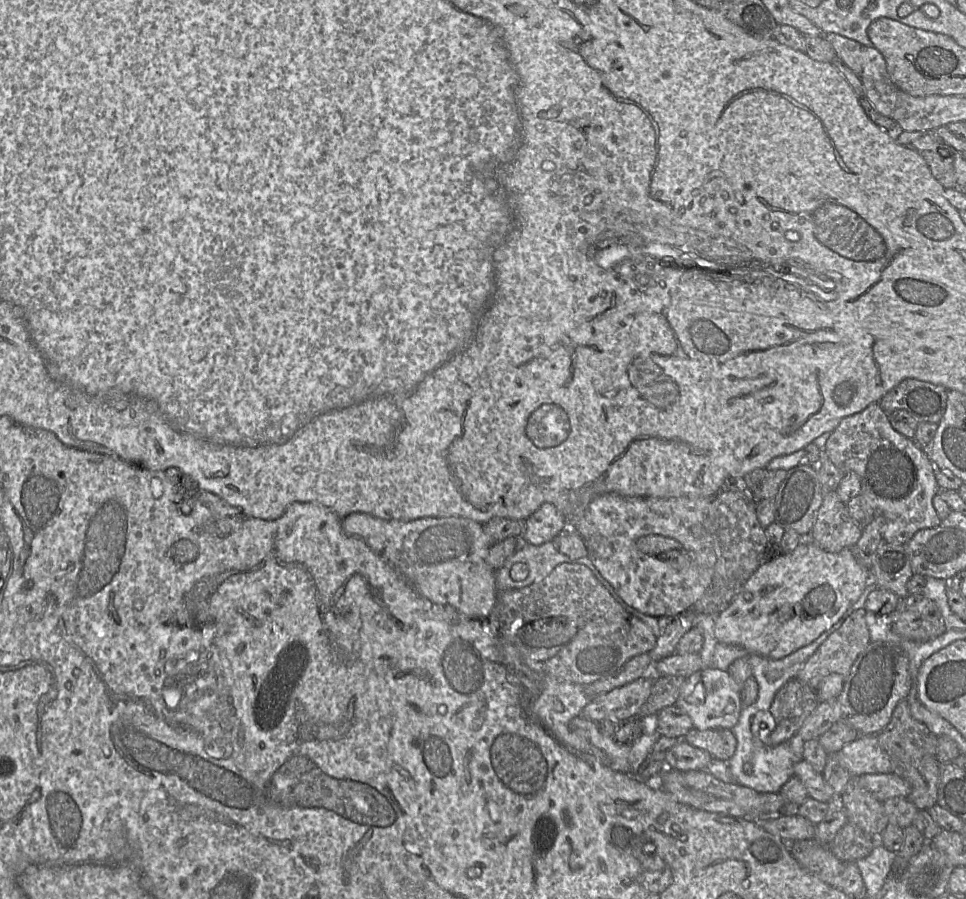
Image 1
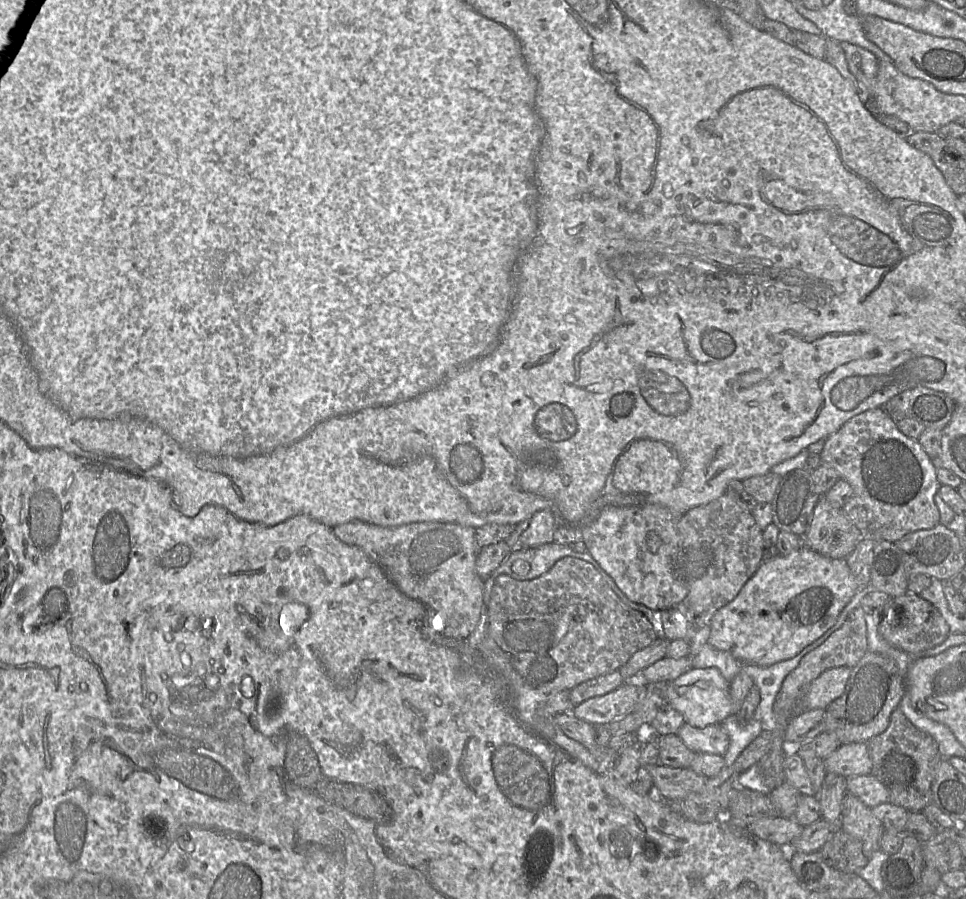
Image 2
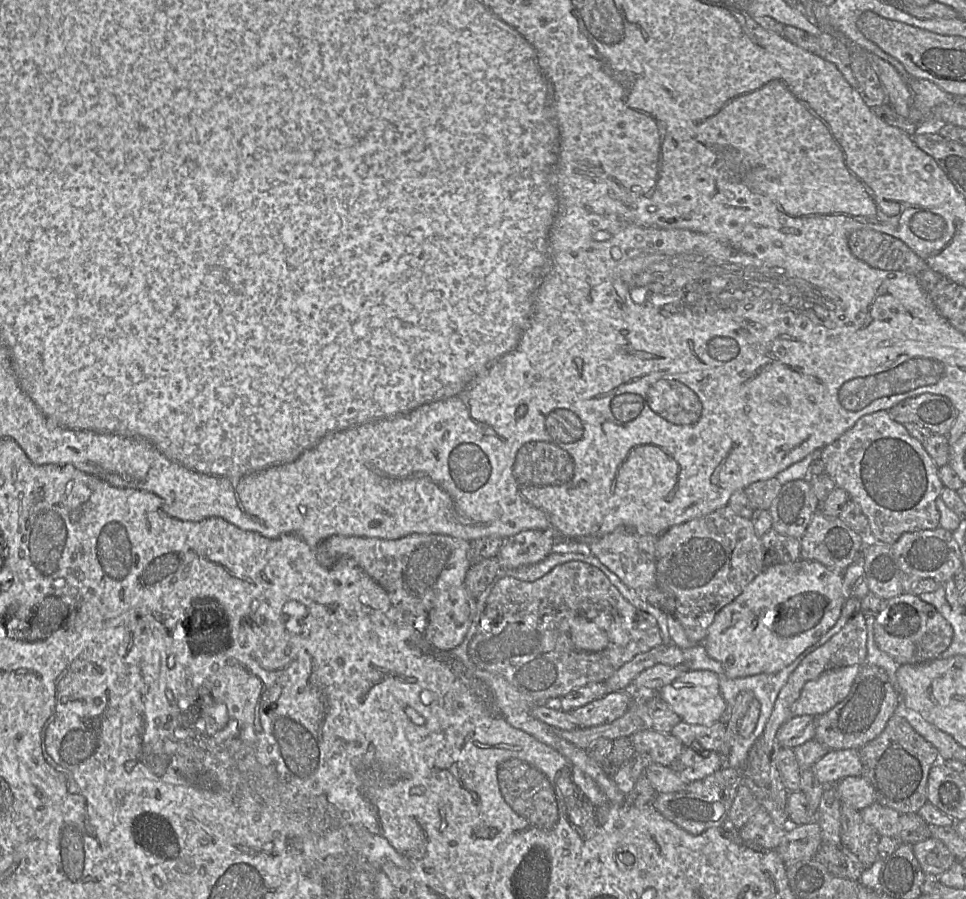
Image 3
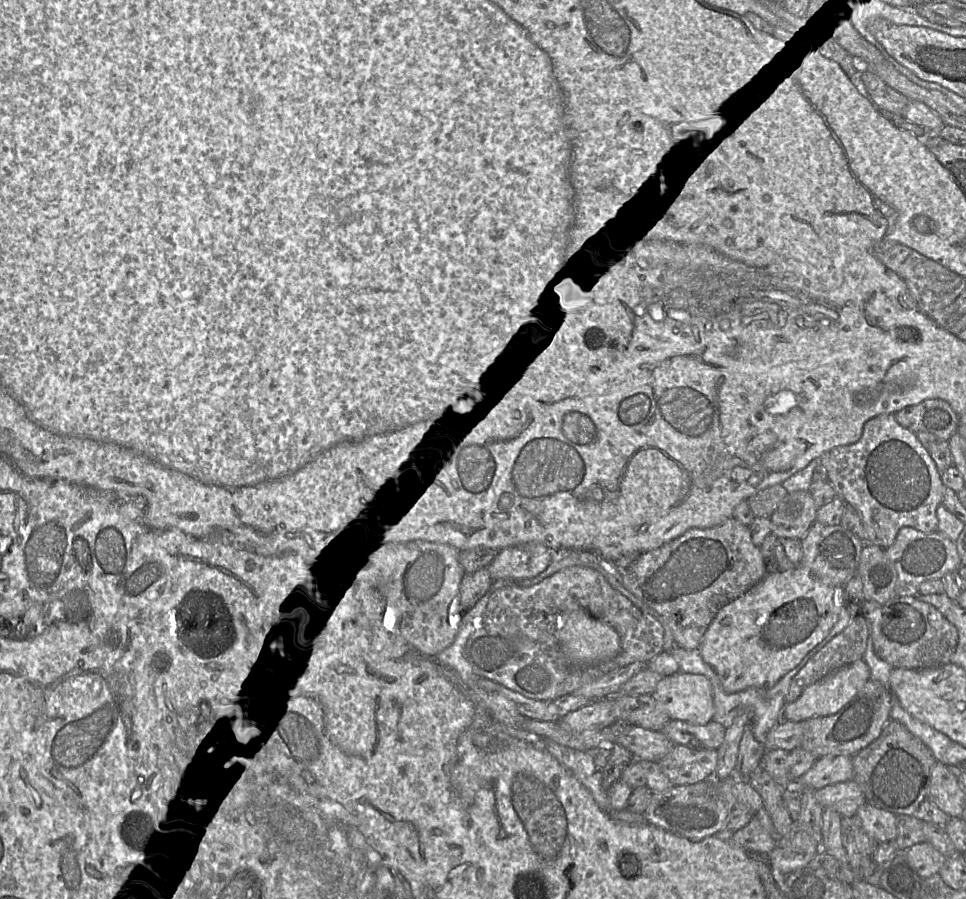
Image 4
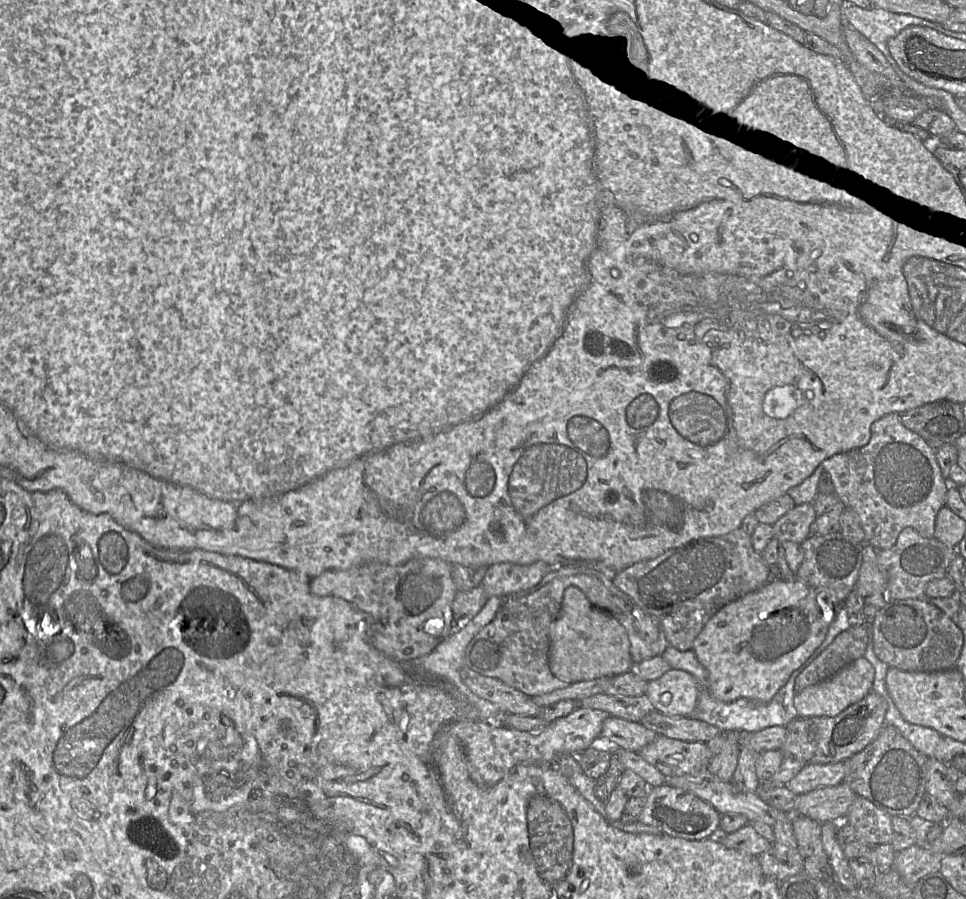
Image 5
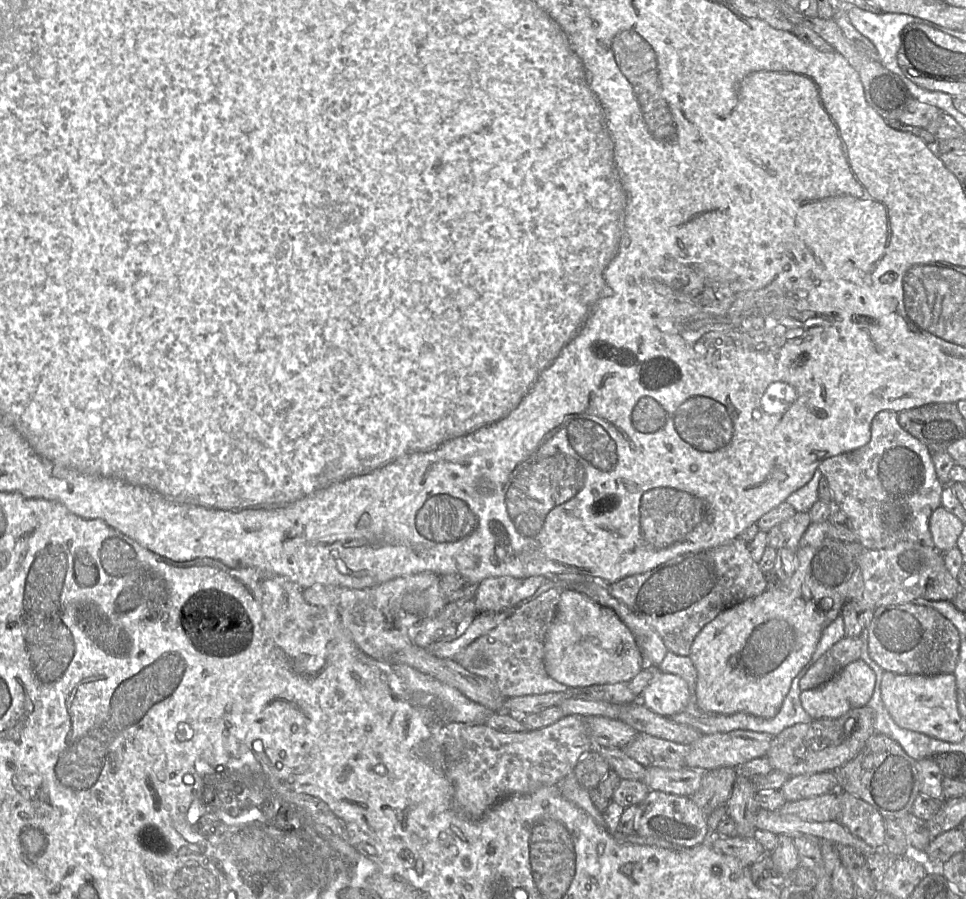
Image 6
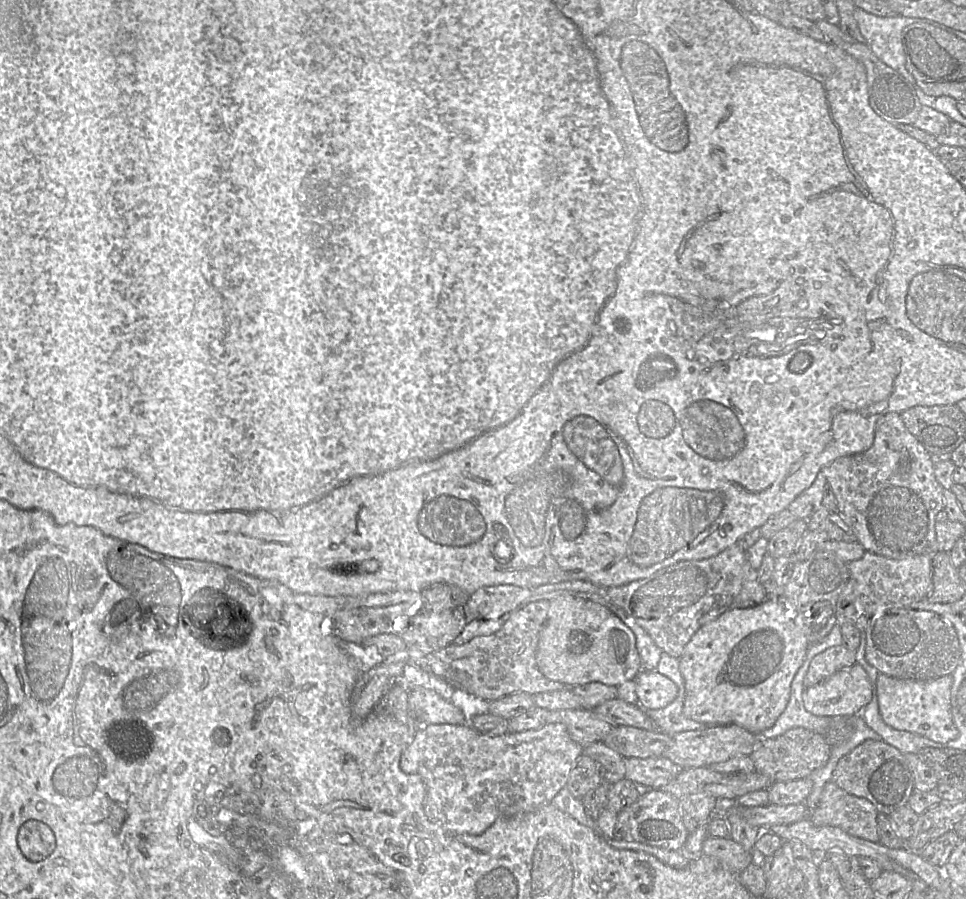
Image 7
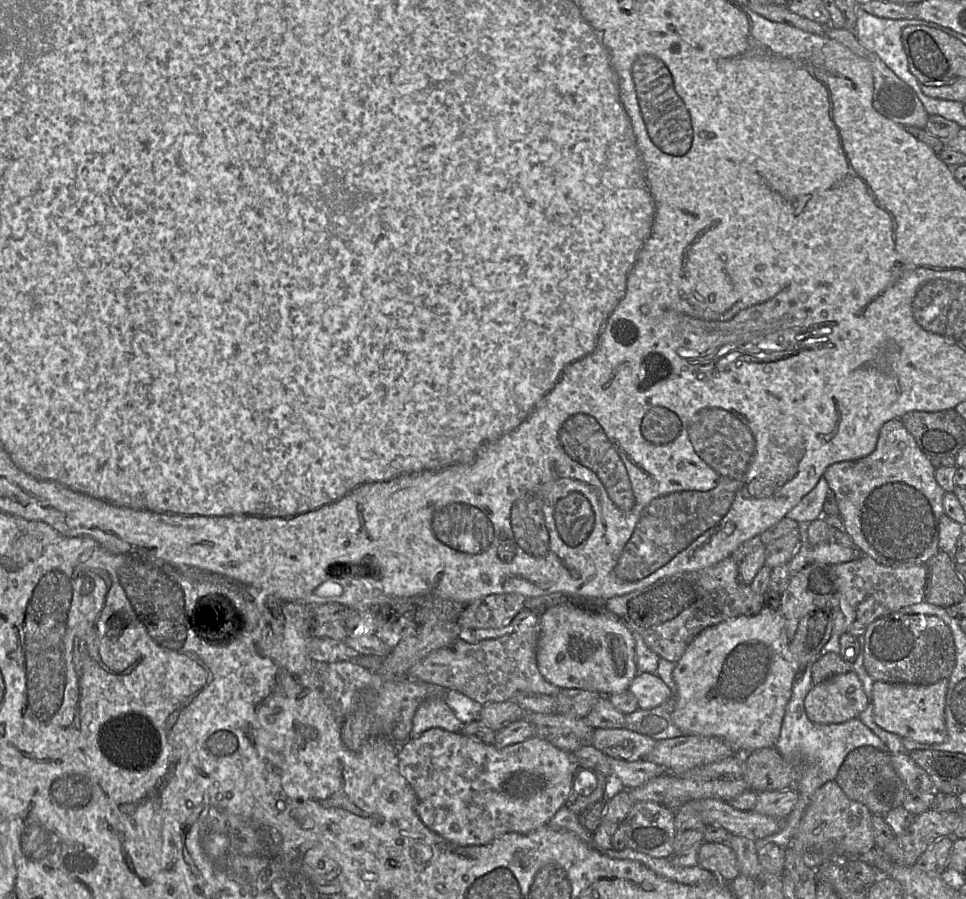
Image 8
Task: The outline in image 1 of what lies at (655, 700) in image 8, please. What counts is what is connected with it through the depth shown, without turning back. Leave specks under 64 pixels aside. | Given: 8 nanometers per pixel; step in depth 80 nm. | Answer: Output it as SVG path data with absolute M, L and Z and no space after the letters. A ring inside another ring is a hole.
M708 667L685 678L674 705L683 709L690 716L696 729L724 728L731 730L737 724L743 709L741 689L728 670Z

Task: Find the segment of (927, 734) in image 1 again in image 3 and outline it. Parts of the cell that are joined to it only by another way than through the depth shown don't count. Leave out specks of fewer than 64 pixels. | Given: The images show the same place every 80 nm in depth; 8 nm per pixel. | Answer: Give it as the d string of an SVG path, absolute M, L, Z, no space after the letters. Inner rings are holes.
M893 714L883 732L859 749L859 755L862 763L861 777L872 786L875 803L892 808L900 814L909 814L917 813L927 802L928 777L931 768L940 760L939 753L930 742L912 728L905 718Z

